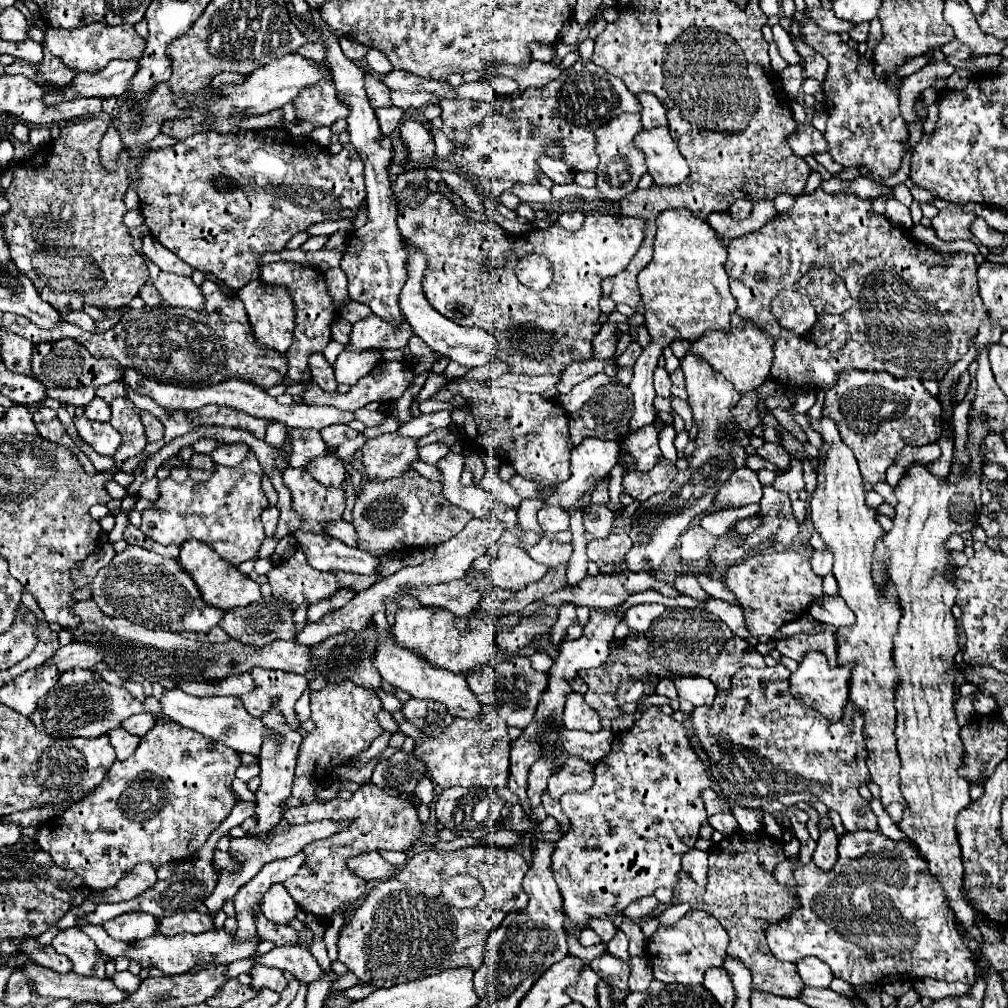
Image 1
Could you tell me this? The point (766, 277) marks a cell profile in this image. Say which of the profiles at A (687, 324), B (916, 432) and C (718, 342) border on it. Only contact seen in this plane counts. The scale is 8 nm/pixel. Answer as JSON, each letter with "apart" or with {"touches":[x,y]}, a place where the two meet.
{"A":{"touches":[727,277]},"B":{"touches":[875,371]},"C":{"touches":[764,332]}}

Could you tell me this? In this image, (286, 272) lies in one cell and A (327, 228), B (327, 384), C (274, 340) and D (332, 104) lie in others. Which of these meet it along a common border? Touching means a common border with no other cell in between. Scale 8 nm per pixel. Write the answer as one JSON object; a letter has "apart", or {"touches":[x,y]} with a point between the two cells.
{"A":"apart","B":{"touches":[309,364]},"C":{"touches":[292,304]},"D":"apart"}

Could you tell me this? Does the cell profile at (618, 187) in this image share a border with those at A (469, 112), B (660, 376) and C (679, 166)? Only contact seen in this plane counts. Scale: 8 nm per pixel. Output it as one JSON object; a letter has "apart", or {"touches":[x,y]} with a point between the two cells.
{"A":{"touches":[601,126]},"B":"apart","C":{"touches":[640,149]}}

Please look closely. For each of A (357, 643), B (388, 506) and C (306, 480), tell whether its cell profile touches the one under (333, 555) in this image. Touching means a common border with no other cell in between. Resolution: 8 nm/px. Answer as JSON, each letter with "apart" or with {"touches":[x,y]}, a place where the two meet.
{"A":"apart","B":{"touches":[368,551]},"C":{"touches":[314,533]}}

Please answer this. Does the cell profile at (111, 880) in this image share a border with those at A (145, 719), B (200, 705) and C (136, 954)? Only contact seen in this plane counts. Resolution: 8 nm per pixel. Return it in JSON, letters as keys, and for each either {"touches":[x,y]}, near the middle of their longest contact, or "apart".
{"A":{"touches":[146,731]},"B":{"touches":[202,735]},"C":"apart"}

